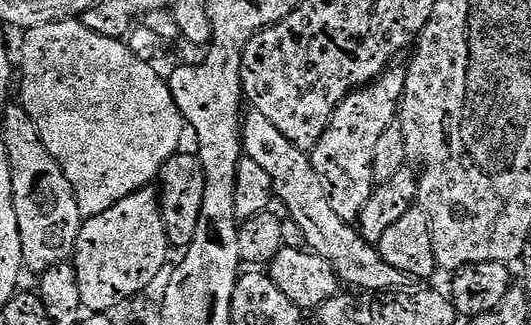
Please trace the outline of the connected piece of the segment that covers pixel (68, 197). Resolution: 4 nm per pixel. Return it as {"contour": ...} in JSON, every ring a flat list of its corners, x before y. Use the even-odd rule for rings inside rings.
{"contour":[[51,167,52,181,34,182,27,209,22,208,18,215,23,252,28,259,30,270,32,267,36,273,42,273,58,264,70,262,75,256,76,243,83,229,85,215,80,211,76,189,63,169,59,168,59,175,63,177,63,183,55,181,53,167]]}

